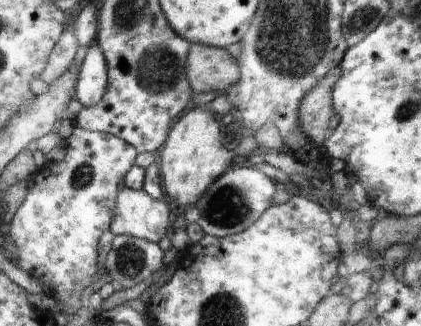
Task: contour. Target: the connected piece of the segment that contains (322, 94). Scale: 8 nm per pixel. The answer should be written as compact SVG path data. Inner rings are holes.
M338 66L320 81L310 93L307 93L300 105L301 129L313 139L314 144L324 144L326 127L332 117L332 91L341 77L341 67Z

